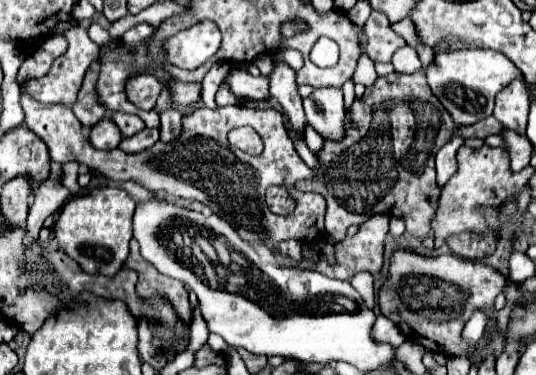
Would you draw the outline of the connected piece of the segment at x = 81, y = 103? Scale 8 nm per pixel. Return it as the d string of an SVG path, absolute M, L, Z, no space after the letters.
M93 62L89 66L85 80L83 80L83 86L81 86L81 92L79 92L79 98L73 104L73 114L85 126L95 126L107 114L107 108L99 102L99 94L97 94L99 68L101 68L99 62Z

